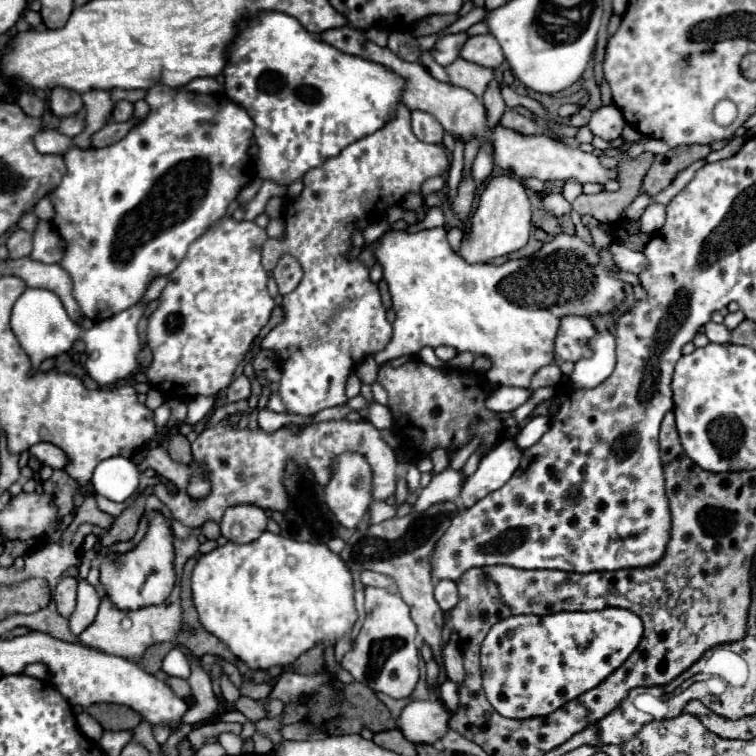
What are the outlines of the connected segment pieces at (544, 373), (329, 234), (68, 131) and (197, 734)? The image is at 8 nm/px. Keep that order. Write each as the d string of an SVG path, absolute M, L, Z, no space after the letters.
M547 365L535 373L531 389L535 391L539 387L555 387L561 383L561 377L563 377L563 373L561 373L559 365Z
M399 105L397 117L383 129L367 135L349 147L345 147L337 157L327 159L323 165L309 169L303 175L303 191L297 199L289 201L283 209L285 233L281 239L267 239L263 245L263 267L273 269L281 255L295 257L303 267L303 279L299 287L283 297L283 321L277 323L261 341L261 349L275 353L281 365L281 389L279 395L287 405L289 413L315 415L323 409L345 405L345 383L355 367L369 357L369 353L383 351L391 341L391 323L385 317L385 307L377 285L369 277L369 267L357 257L349 257L353 249L353 233L365 231L369 225L369 211L385 211L391 205L399 205L409 193L421 193L423 181L445 175L449 169L449 159L445 147L429 145L419 141L411 131L411 111Z
M85 109L83 113L79 113L79 117L67 117L67 119L61 119L57 131L63 133L63 135L69 135L69 137L75 137L83 131L85 127Z
M217 720L206 722L197 728L194 727L189 733L188 739L193 750L196 752L206 743L209 738L217 738L218 735L226 732L239 735L241 731L242 725L239 725L239 723L229 723Z

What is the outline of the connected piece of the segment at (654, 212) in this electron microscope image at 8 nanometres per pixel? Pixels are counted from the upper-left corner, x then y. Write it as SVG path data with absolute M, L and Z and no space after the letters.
M651 203L645 213L641 215L639 219L639 227L643 233L655 233L663 227L663 221L667 217L667 207L665 205L659 205L659 203Z

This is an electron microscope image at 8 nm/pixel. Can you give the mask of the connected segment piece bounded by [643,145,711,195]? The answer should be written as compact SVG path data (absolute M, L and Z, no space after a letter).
M681 145L669 149L665 155L655 155L655 161L645 175L643 189L649 195L657 195L675 179L679 171L687 169L693 161L707 157L709 151L711 151L709 145Z

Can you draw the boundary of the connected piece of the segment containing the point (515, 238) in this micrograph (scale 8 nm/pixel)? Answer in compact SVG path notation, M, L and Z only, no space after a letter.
M495 175L487 181L483 193L479 195L477 211L471 219L471 229L461 241L459 255L475 265L475 263L489 263L495 257L509 255L517 249L521 249L531 233L531 201L527 197L525 185L521 179L515 179L513 175Z

